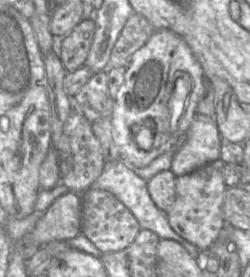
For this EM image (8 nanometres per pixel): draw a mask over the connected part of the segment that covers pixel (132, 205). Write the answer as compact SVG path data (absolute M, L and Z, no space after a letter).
M122 160L106 161L101 175L95 180L90 188L102 189L112 193L120 200L138 220L141 229L148 229L155 232L160 239L175 240L180 243L192 256L198 259L201 251L192 243L188 242L177 234L169 224L167 213L160 210L152 200L147 182L135 173L135 170Z

